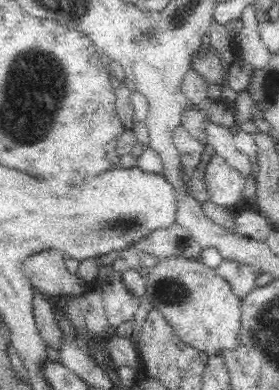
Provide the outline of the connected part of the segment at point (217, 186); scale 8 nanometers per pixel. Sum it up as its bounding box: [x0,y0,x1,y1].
[205,154,246,209]

